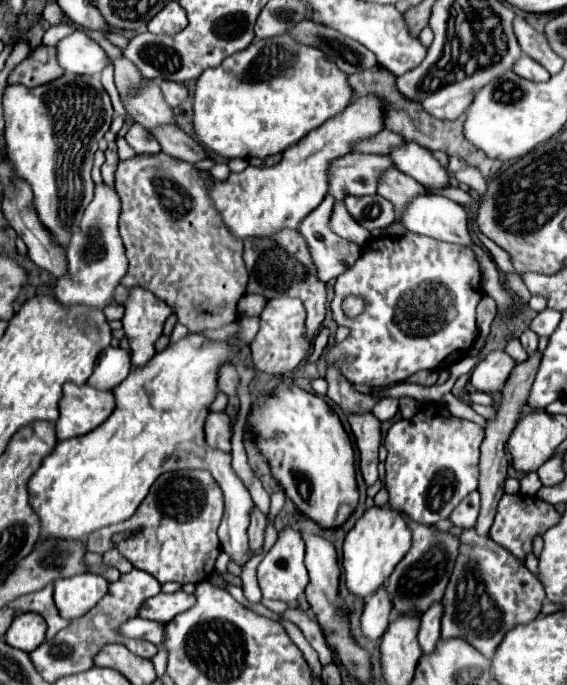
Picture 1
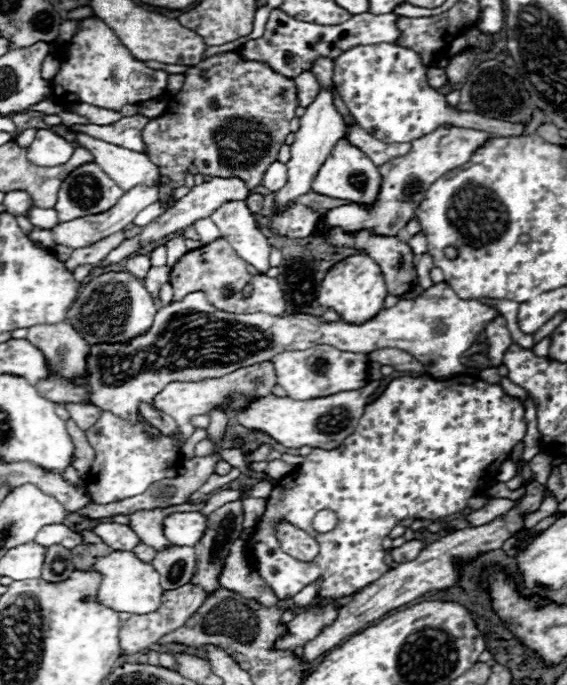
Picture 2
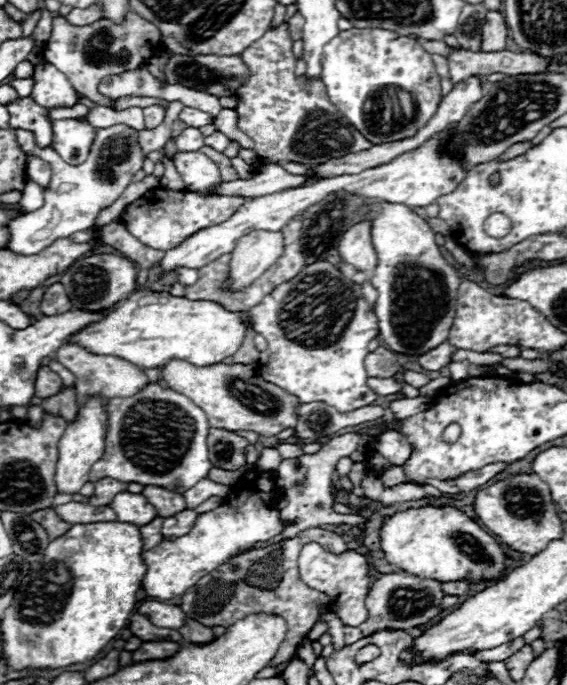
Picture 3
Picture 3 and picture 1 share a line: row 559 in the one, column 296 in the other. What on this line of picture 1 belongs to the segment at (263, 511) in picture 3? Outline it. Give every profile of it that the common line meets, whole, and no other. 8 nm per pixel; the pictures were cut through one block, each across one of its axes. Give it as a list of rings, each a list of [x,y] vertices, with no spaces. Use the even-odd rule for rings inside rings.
[[[376,96],[360,98],[356,104],[350,104],[342,114],[330,118],[320,128],[316,128],[308,136],[304,136],[300,142],[290,146],[276,166],[270,166],[270,168],[248,166],[246,170],[242,170],[238,174],[230,174],[228,180],[212,178],[210,186],[208,186],[208,196],[212,198],[216,210],[220,212],[224,224],[228,226],[228,230],[232,232],[232,236],[236,240],[270,238],[270,236],[274,236],[276,232],[280,232],[284,228],[292,228],[294,230],[308,216],[308,212],[312,212],[324,200],[324,196],[328,192],[328,176],[326,176],[328,164],[332,160],[344,156],[344,154],[348,154],[356,140],[374,136],[380,130],[382,130],[382,102]]]

